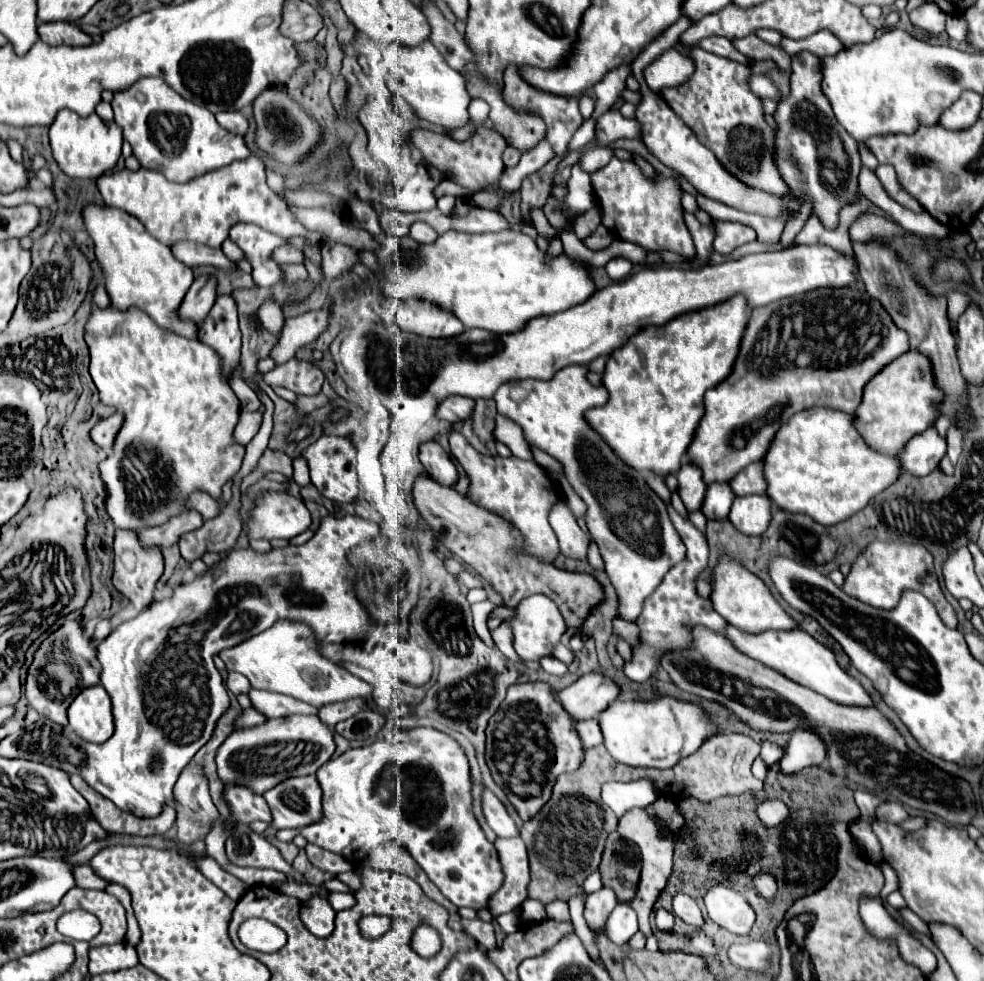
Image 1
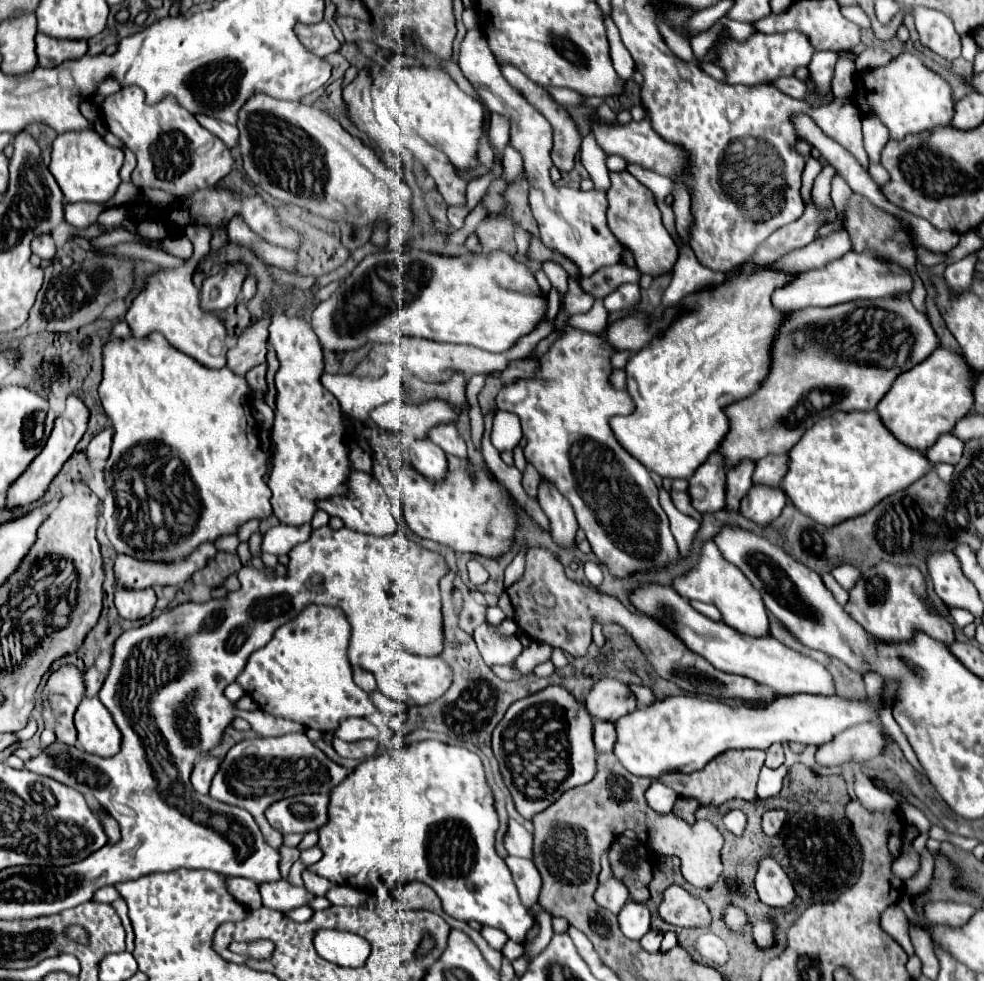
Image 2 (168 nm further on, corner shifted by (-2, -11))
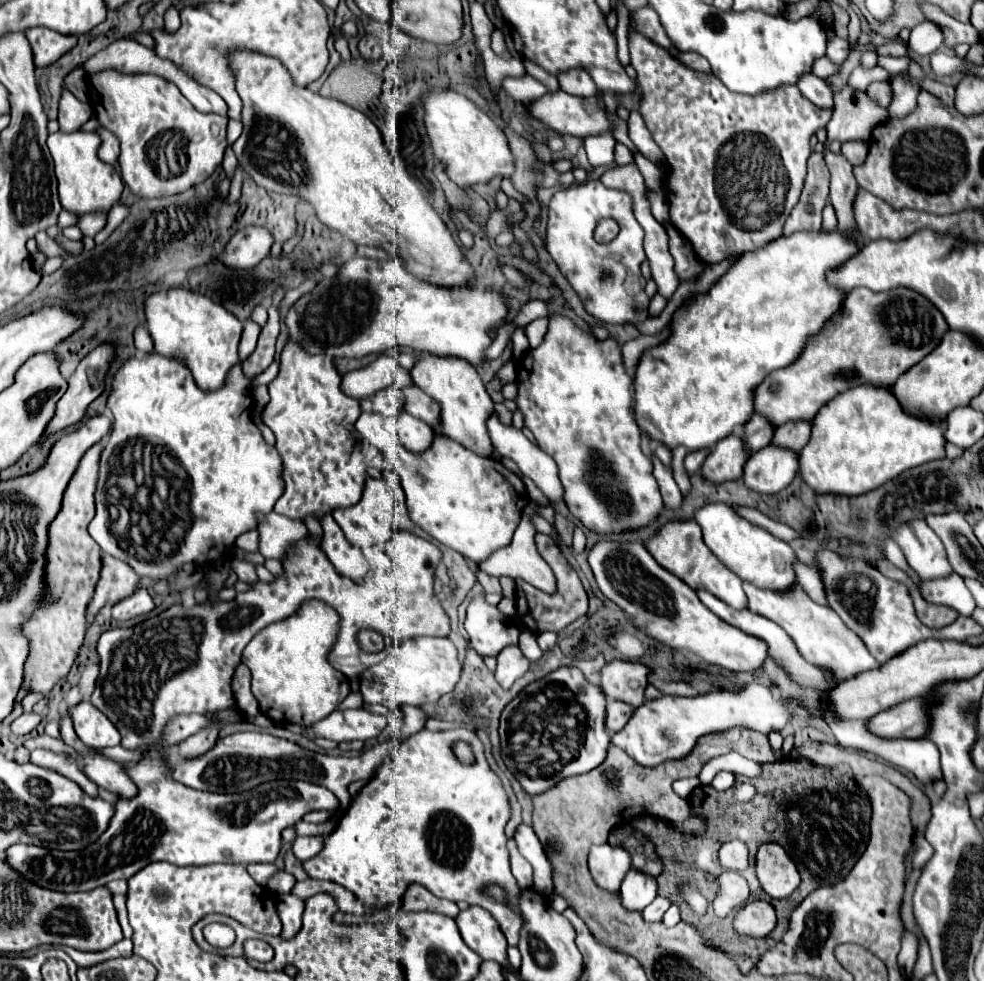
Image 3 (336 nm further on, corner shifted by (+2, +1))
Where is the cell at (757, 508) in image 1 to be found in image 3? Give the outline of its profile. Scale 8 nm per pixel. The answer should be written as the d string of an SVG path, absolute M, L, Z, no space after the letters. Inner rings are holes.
M768 445L756 451L744 467L744 483L766 495L780 493L786 489L798 473L798 453L786 447Z

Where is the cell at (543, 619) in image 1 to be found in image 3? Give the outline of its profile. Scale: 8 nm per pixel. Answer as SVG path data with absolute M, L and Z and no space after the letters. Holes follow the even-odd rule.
M506 647L506 649L502 649L496 659L498 659L496 681L504 689L510 689L512 683L516 679L520 679L528 671L528 667L530 667L530 661L522 655L522 651L518 647Z

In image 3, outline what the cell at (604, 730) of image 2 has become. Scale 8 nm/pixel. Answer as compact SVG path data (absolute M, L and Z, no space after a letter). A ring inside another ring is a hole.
M608 701L608 711L606 711L606 729L608 729L608 733L620 731L626 725L626 721L630 719L632 713L634 713L634 707L630 707L628 703Z

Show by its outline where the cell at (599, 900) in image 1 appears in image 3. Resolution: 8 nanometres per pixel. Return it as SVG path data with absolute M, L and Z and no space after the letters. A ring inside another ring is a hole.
M594 845L588 855L588 867L594 881L608 891L618 891L624 875L632 867L630 853L622 847L612 845Z

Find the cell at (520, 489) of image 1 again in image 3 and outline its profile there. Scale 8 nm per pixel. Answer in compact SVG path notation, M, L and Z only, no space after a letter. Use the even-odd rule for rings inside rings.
M414 385L402 389L402 395L404 395L404 411L434 427L434 423L438 421L438 415L440 415L438 403L434 403L434 399L430 399L426 393L422 393Z

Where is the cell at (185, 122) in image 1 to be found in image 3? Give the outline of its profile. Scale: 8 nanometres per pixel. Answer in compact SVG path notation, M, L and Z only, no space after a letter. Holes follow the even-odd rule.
M104 69L88 77L90 85L94 89L92 97L92 107L94 113L98 115L98 121L102 127L112 131L118 141L120 141L120 155L118 155L118 165L120 165L120 175L122 181L132 189L134 195L146 197L146 199L156 199L162 195L176 195L192 185L198 185L206 181L214 169L222 163L222 155L226 149L226 127L228 127L228 117L214 115L214 113L200 113L194 109L194 105L180 93L180 89L150 73L120 73L116 69ZM172 139L178 139L178 149L176 149L176 159L180 173L174 175L168 167L166 161L166 175L164 175L164 159L166 159L166 147Z

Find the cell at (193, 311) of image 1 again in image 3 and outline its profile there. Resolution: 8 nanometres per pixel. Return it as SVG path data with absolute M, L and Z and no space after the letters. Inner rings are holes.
M248 225L230 239L222 261L232 269L252 269L270 255L272 243L274 237L266 227Z

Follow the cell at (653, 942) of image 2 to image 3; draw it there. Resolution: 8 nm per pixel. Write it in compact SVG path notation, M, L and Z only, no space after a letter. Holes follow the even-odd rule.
M658 895L644 911L642 911L642 917L646 919L646 921L662 921L662 915L666 913L666 909L670 907L672 903L666 899L666 897L662 897L662 895Z

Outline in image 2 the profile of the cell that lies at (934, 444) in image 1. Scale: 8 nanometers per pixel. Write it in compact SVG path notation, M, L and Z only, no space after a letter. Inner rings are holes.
M946 433L932 447L926 449L926 457L932 465L938 465L938 463L956 465L958 459L962 457L962 447L964 447L964 441L960 441L952 433Z

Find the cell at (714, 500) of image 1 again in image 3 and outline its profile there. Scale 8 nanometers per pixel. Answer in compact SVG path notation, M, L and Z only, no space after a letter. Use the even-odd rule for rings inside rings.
M754 413L752 419L744 425L744 441L746 441L746 447L750 453L766 447L766 443L772 441L774 437L774 423L770 423L768 419L762 419L762 415Z

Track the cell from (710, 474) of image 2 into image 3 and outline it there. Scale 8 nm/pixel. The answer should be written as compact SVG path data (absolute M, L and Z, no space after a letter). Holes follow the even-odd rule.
M736 429L728 437L716 443L712 453L702 465L702 473L710 481L732 481L742 477L742 467L750 453L746 451L746 443L742 439L742 429Z

